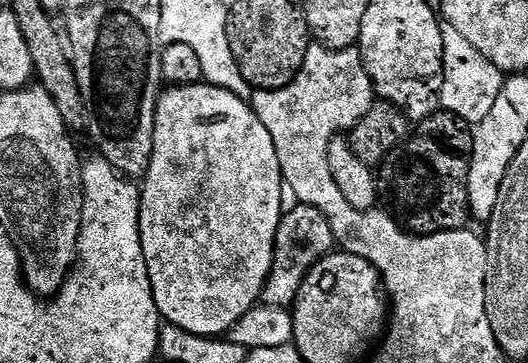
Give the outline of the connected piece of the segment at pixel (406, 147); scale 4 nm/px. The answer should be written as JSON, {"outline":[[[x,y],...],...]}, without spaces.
{"outline":[[[442,110],[414,125],[403,143],[383,159],[377,176],[382,191],[391,199],[390,211],[416,236],[431,232],[458,232],[472,219],[469,206],[469,166],[473,154],[472,133],[452,112]]]}

